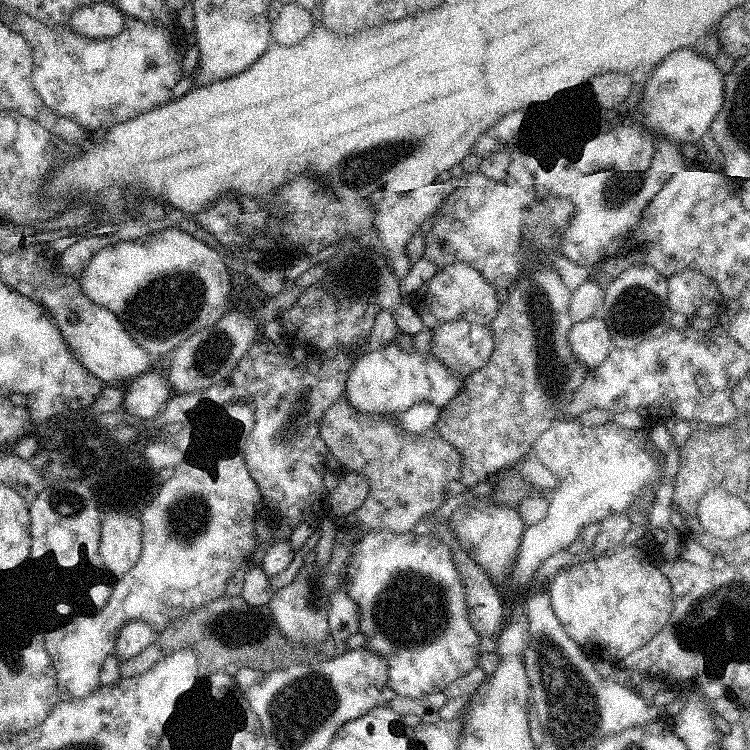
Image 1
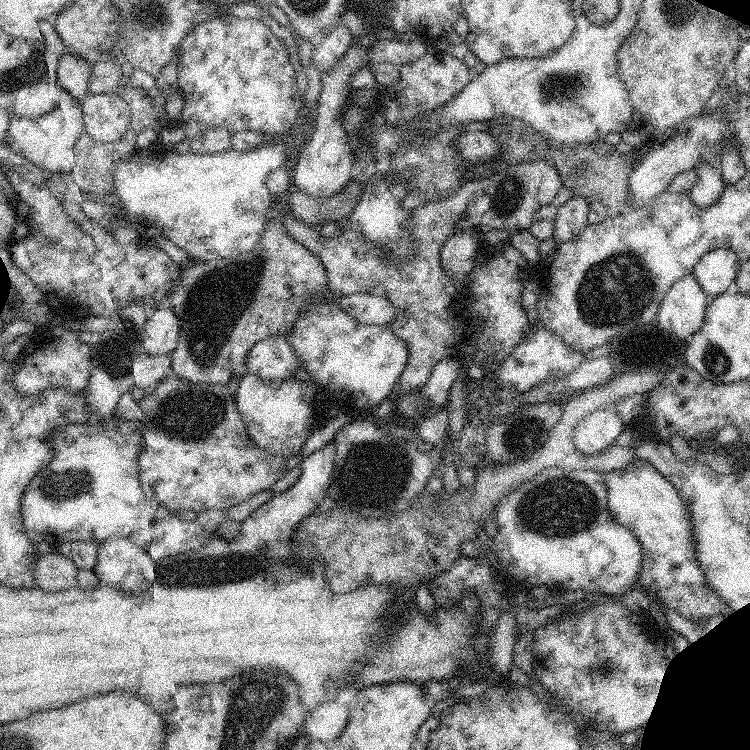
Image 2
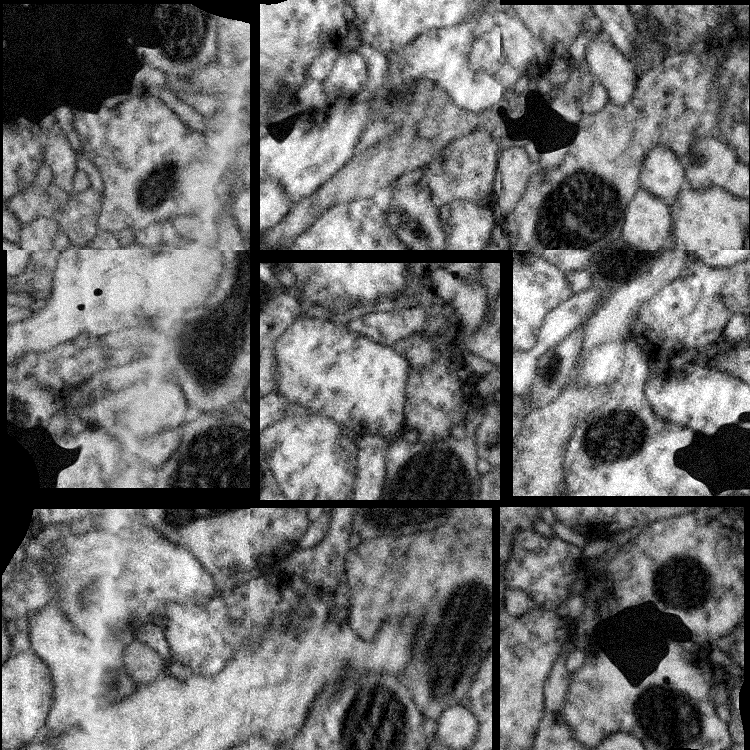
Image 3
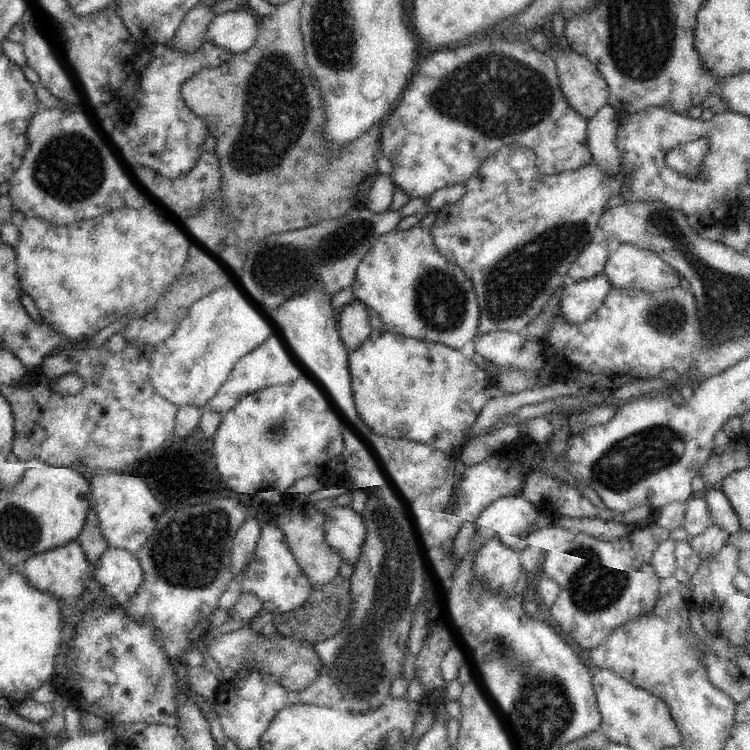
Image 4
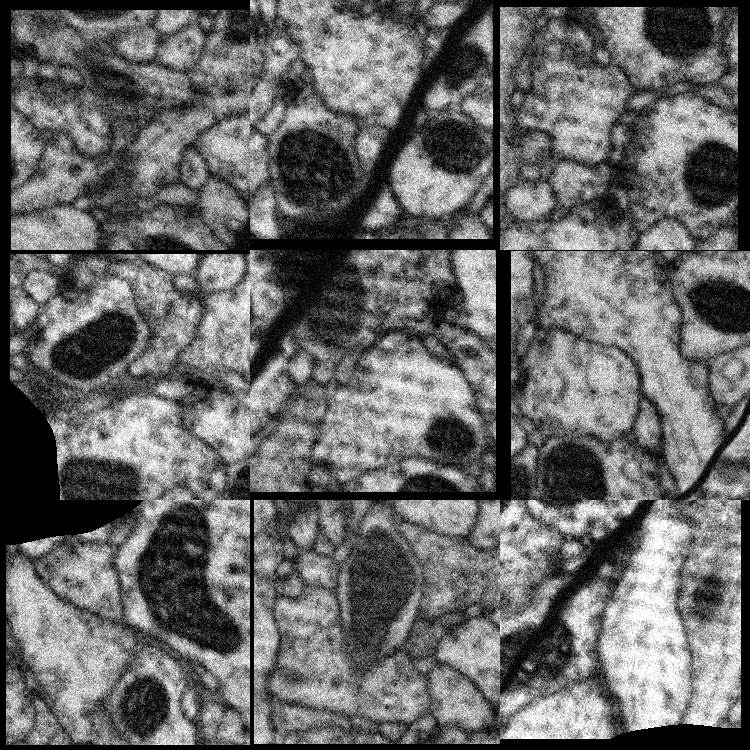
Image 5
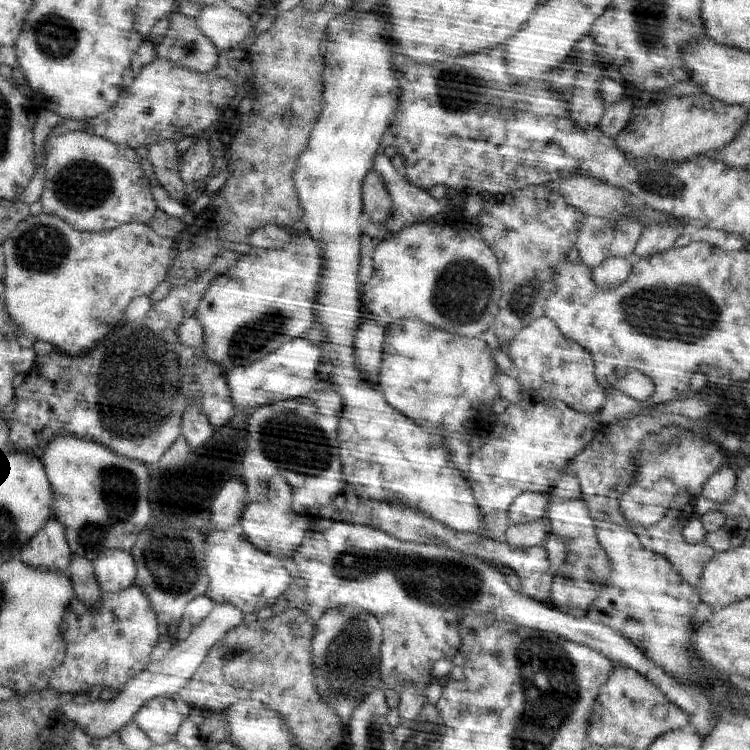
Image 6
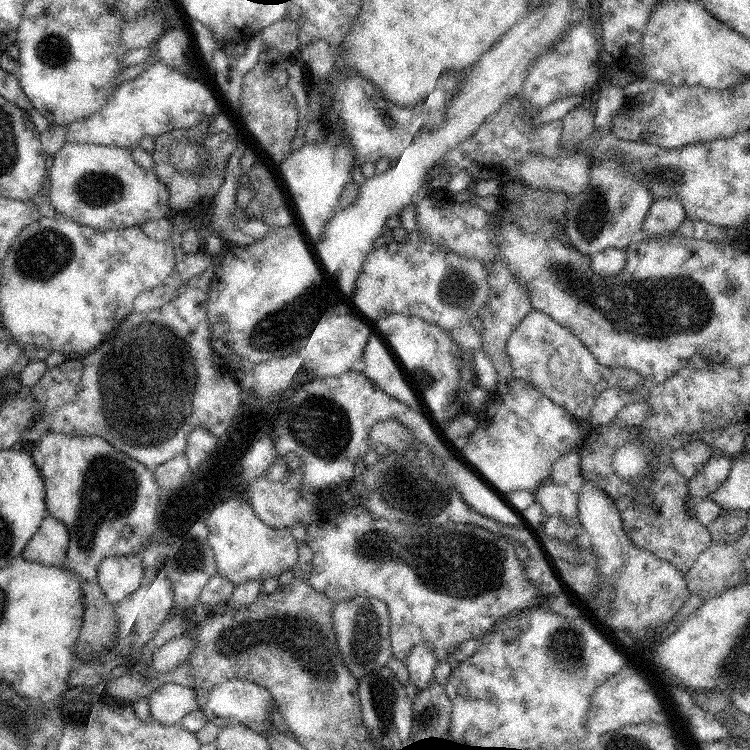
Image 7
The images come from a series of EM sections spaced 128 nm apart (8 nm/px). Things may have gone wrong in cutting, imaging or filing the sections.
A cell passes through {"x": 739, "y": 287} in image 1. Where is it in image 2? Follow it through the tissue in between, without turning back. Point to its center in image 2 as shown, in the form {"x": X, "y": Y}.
{"x": 17, "y": 431}

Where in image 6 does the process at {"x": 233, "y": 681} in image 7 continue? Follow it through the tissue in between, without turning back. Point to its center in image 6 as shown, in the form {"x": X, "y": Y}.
{"x": 260, "y": 733}

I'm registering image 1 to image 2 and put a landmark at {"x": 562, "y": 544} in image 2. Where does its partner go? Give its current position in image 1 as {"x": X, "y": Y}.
{"x": 149, "y": 272}

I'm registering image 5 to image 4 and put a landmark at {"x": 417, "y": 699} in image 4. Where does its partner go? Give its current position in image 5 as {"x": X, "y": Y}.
{"x": 327, "y": 546}

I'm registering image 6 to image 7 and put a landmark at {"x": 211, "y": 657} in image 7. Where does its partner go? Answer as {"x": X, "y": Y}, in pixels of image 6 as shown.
{"x": 200, "y": 673}

